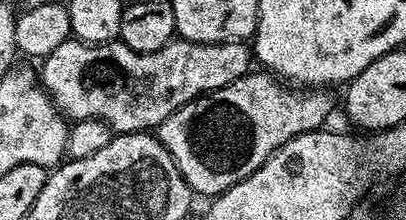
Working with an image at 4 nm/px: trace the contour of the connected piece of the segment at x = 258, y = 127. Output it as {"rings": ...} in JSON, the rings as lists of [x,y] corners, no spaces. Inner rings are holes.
{"rings":[[[252,70],[229,82],[224,88],[206,92],[169,114],[169,118],[159,124],[157,135],[169,154],[173,154],[173,162],[191,187],[192,193],[199,195],[200,192],[206,198],[214,198],[226,188],[232,188],[237,182],[249,178],[253,170],[261,167],[275,151],[285,146],[285,142],[297,138],[297,134],[322,129],[331,112],[331,96],[327,92],[330,91],[300,90],[288,86],[266,70]]]}

